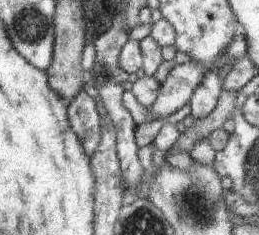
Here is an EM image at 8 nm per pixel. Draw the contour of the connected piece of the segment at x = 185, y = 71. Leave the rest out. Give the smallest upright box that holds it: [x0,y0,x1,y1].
[148,62,207,119]

